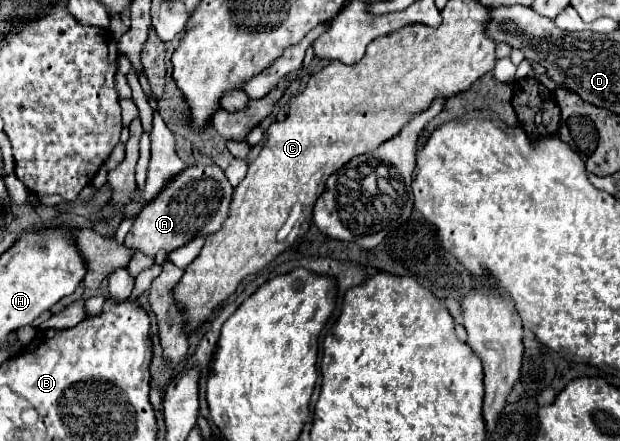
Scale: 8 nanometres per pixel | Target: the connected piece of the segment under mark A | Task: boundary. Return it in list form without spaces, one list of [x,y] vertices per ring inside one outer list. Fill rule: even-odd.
[[[189,165],[183,169],[165,189],[149,201],[137,215],[133,229],[125,237],[125,247],[155,257],[159,251],[171,253],[195,237],[207,237],[221,229],[231,205],[233,187],[225,177],[225,171],[217,165]]]

